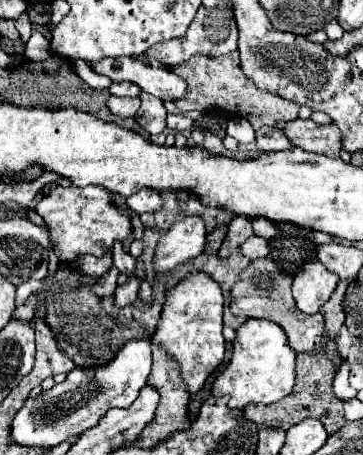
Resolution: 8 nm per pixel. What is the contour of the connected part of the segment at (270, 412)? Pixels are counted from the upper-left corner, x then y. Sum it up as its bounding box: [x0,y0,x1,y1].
[244,349,344,435]

